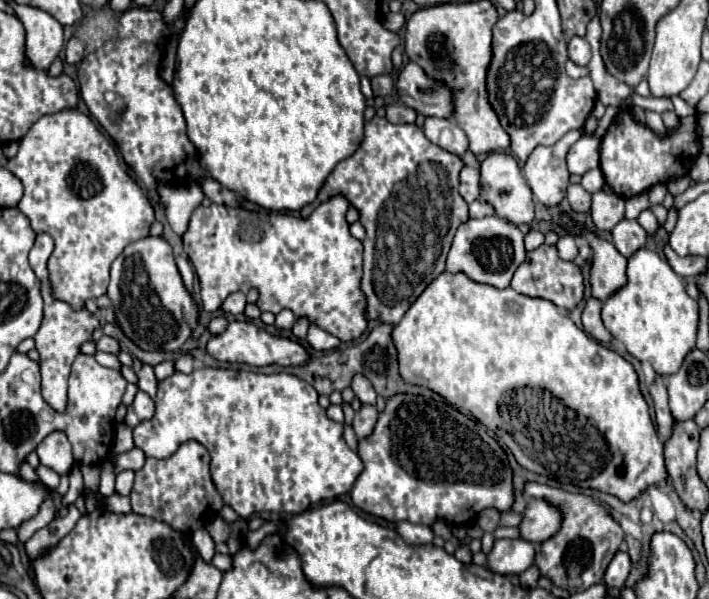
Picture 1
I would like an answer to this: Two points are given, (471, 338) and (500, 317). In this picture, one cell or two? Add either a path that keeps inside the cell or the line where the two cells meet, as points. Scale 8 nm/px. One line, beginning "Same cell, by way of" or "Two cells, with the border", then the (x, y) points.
Same cell, by way of (502, 325)

